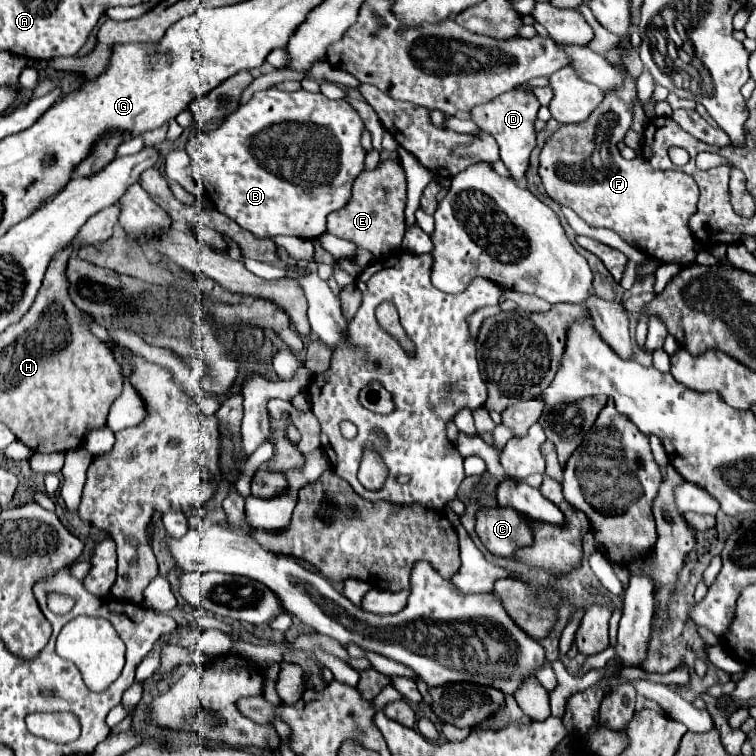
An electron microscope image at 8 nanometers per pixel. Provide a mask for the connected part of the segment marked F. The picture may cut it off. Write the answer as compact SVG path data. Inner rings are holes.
M616 43L608 53L608 63L624 75L624 83L604 93L602 105L578 125L562 125L550 135L540 153L540 179L546 193L560 205L570 207L590 227L616 231L628 245L664 263L690 265L696 261L694 239L688 229L690 215L696 213L698 185L680 169L658 171L640 157L626 161L618 151L618 141L632 127L634 103L638 101L636 79L622 67L624 43Z

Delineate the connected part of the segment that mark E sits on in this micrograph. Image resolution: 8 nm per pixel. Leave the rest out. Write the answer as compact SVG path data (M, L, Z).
M384 161L374 171L362 171L352 185L350 201L330 213L326 223L326 233L340 239L350 239L358 247L370 251L376 259L382 259L388 253L400 251L402 237L406 231L404 223L404 205L406 205L406 175L400 163Z

